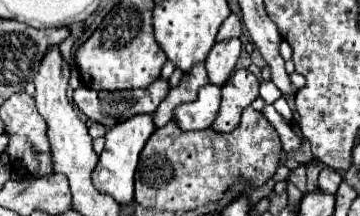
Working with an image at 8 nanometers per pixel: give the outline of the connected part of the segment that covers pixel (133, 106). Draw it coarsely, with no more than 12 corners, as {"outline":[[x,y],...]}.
{"outline":[[168,79],[118,93],[80,87],[74,103],[90,121],[112,127],[154,113]]}

